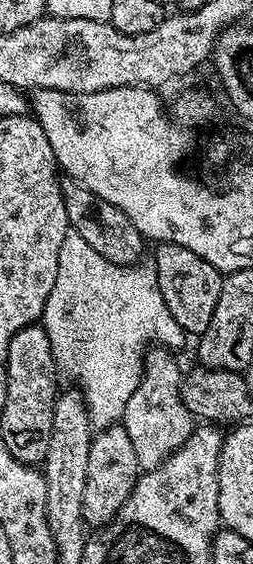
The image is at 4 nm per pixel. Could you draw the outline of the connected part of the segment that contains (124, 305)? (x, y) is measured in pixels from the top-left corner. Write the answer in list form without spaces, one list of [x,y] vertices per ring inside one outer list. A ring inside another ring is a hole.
[[[72,231],[63,239],[63,247],[59,247],[59,271],[55,275],[55,287],[51,287],[51,295],[47,295],[47,303],[45,304],[44,311],[41,312],[40,324],[44,325],[47,331],[47,339],[51,339],[53,358],[58,370],[62,374],[70,373],[77,380],[75,382],[76,388],[89,409],[89,419],[93,423],[94,430],[106,429],[109,425],[118,424],[124,418],[127,399],[131,399],[131,395],[135,395],[135,387],[139,387],[143,376],[143,358],[147,352],[145,341],[153,341],[149,343],[156,343],[158,346],[168,347],[170,350],[177,351],[177,348],[187,340],[185,330],[179,327],[179,323],[175,323],[175,318],[171,315],[171,311],[167,311],[167,303],[163,303],[163,294],[159,292],[157,270],[153,268],[152,264],[114,265],[111,269],[110,263],[105,261],[103,255],[99,255],[99,251],[95,251],[95,247],[89,246],[78,233]],[[109,271],[113,272],[113,345],[85,345],[89,341],[89,336],[93,333],[93,328],[97,325],[97,316],[101,313],[100,305],[105,301],[105,280],[109,277]]]

